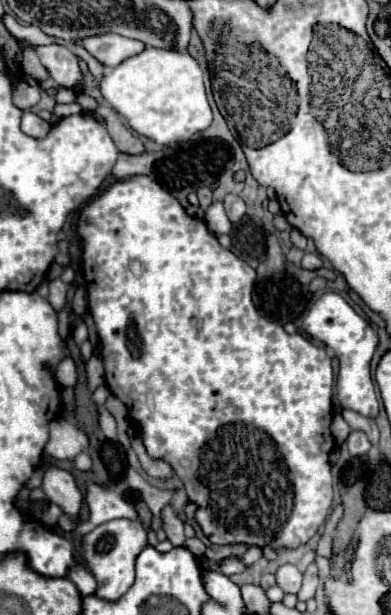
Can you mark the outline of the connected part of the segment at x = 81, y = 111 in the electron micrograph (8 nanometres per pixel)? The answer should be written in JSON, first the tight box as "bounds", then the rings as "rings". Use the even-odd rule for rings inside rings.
{"bounds":[55,102,103,124],"rings":[[[71,102],[71,104],[57,104],[55,106],[55,114],[65,118],[65,116],[73,116],[73,114],[79,114],[79,116],[87,116],[87,118],[93,118],[97,122],[103,124],[103,118],[97,114],[97,110],[89,110],[89,108],[83,108],[81,104],[77,102]]]}

